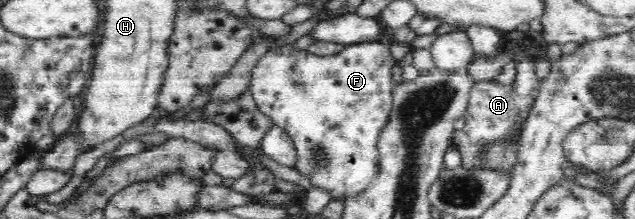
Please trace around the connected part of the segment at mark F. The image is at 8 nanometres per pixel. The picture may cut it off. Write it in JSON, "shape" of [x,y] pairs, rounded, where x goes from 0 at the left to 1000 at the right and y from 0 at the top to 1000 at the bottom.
{"shape":[[[595,187],[551,201],[543,210],[542,224],[531,242],[531,251],[515,251],[515,260],[493,256],[487,247],[485,224],[480,233],[469,233],[461,219],[460,201],[449,205],[443,224],[433,224],[433,233],[420,233],[419,251],[414,251],[411,269],[402,297],[398,315],[394,397],[395,434],[405,475],[405,489],[430,548],[433,575],[443,575],[455,626],[461,639],[465,689],[468,694],[468,735],[463,763],[471,790],[488,831],[496,863],[515,863],[521,881],[521,900],[529,913],[543,918],[546,900],[556,900],[569,872],[575,872],[578,854],[586,845],[594,790],[597,790],[597,694],[594,694],[594,635],[597,635],[597,607],[600,589],[606,580],[606,562],[613,553],[613,525],[617,511],[617,393],[620,388],[616,352],[616,315],[619,297],[628,279],[619,265],[614,242],[614,224],[609,224],[609,205],[597,196]]]}

